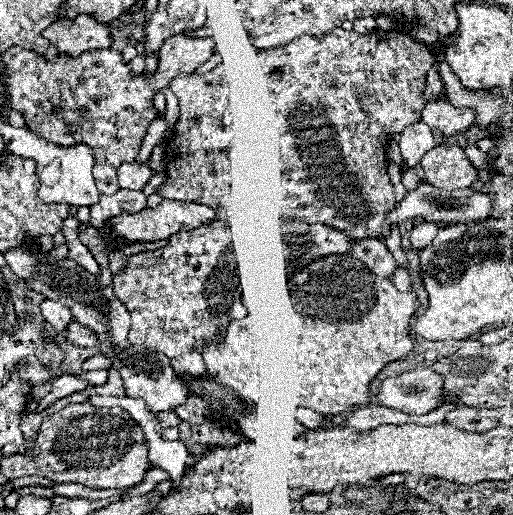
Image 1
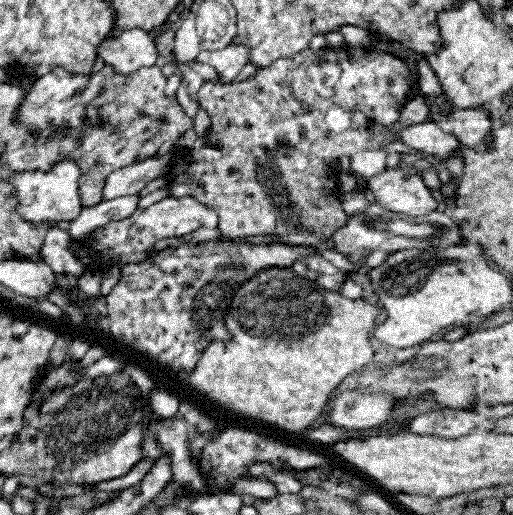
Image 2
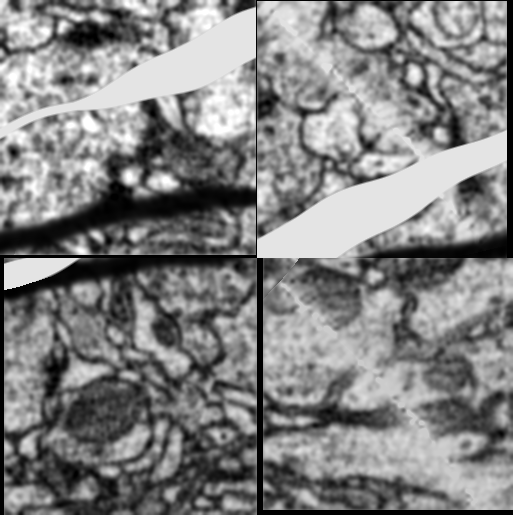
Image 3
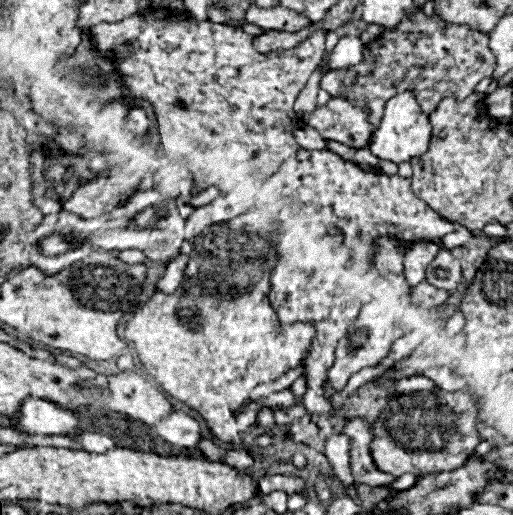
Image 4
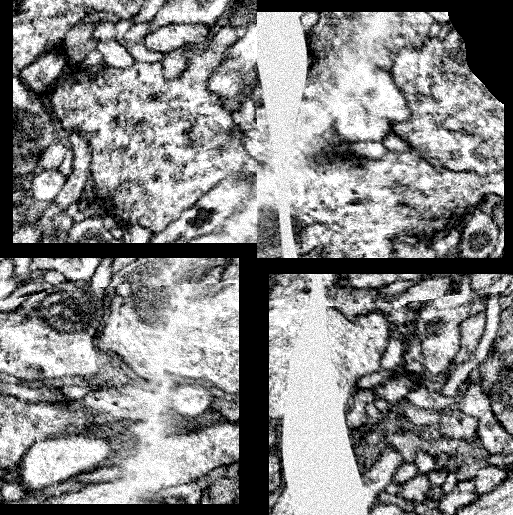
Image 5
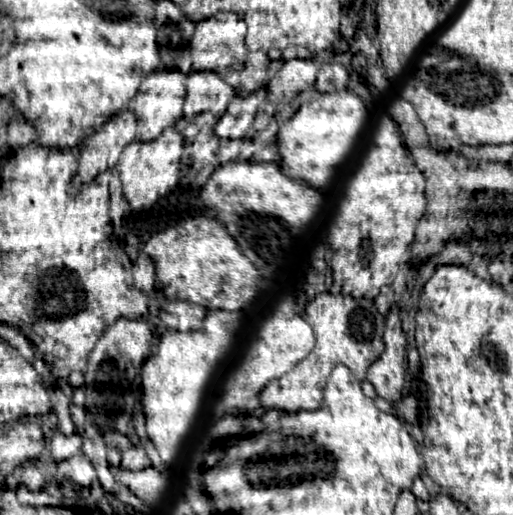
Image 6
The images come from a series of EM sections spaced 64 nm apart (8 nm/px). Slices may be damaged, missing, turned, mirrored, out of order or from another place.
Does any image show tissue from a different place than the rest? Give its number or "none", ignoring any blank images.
6

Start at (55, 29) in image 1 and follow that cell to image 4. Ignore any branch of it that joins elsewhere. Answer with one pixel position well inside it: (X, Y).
(385, 4)

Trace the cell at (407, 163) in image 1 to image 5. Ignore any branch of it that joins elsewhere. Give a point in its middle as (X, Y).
(47, 185)

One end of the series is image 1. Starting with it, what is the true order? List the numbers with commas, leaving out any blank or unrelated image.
1, 2, 3, 4, 5

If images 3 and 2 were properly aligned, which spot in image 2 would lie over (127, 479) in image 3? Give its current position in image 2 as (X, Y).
(101, 498)

